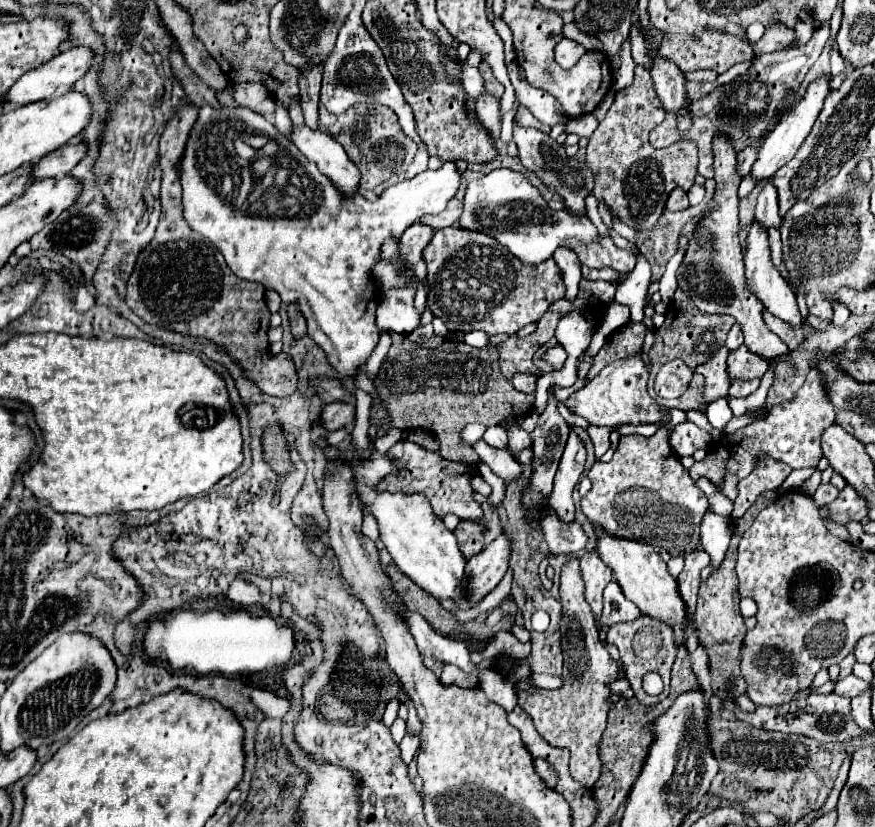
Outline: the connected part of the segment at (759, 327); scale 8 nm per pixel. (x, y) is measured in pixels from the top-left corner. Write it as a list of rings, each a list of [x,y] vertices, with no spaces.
[[[725,136],[715,138],[715,182],[717,190],[713,200],[717,202],[717,210],[707,214],[695,228],[685,258],[681,266],[677,268],[677,282],[679,288],[697,304],[701,312],[707,314],[729,314],[737,318],[737,324],[741,326],[745,334],[745,346],[753,350],[753,354],[761,354],[761,358],[781,358],[791,360],[789,346],[781,342],[781,338],[763,322],[763,306],[761,300],[753,298],[749,290],[745,290],[745,264],[743,264],[743,252],[739,244],[739,218],[737,218],[737,188],[739,188],[739,174],[737,174],[737,154]]]

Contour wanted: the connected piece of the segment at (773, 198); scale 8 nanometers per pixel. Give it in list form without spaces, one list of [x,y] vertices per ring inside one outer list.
[[[773,184],[763,186],[759,200],[757,200],[757,208],[755,208],[755,218],[765,228],[781,226],[781,216],[779,216],[779,206],[777,206],[777,190]]]

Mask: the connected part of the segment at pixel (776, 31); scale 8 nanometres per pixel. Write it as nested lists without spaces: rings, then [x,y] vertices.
[[[783,24],[779,26],[771,26],[763,38],[758,42],[751,42],[753,46],[753,52],[755,56],[761,56],[761,54],[769,54],[769,52],[775,52],[775,50],[783,50],[783,48],[789,48],[797,42],[797,36],[795,36],[795,30],[789,30],[785,28]]]

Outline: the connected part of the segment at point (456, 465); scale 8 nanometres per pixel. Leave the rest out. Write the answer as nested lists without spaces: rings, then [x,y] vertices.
[[[401,440],[397,442],[389,454],[393,456],[393,462],[397,462],[397,466],[401,468],[401,474],[389,476],[381,482],[379,490],[389,490],[389,492],[421,492],[427,496],[427,500],[433,506],[433,512],[441,518],[445,514],[455,514],[461,520],[477,520],[483,516],[481,506],[473,500],[473,488],[471,488],[471,476],[475,476],[477,464],[461,464],[461,462],[451,462],[441,458],[437,452],[425,450],[409,440]]]

